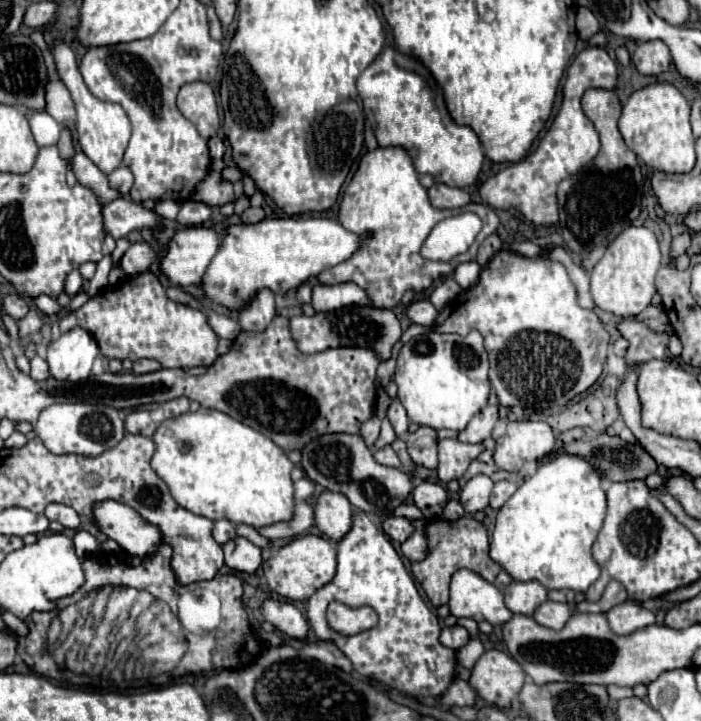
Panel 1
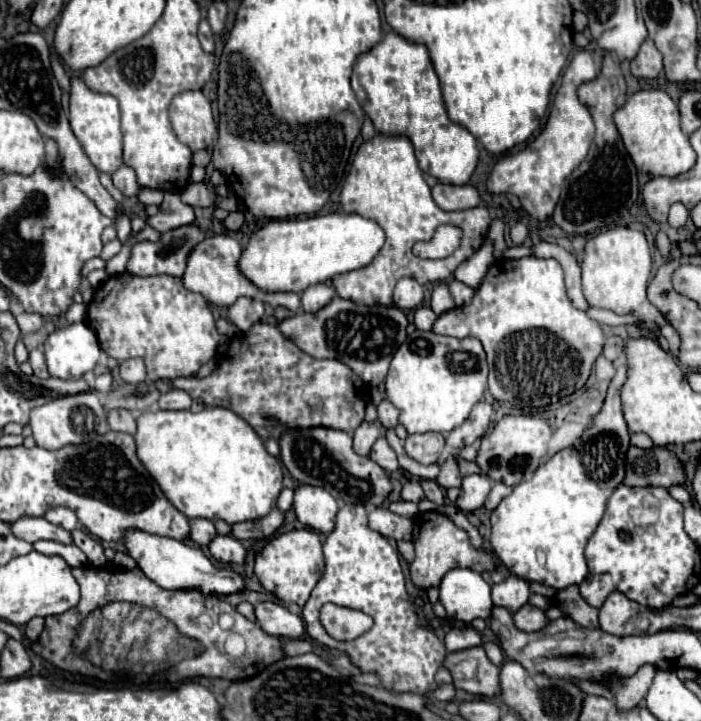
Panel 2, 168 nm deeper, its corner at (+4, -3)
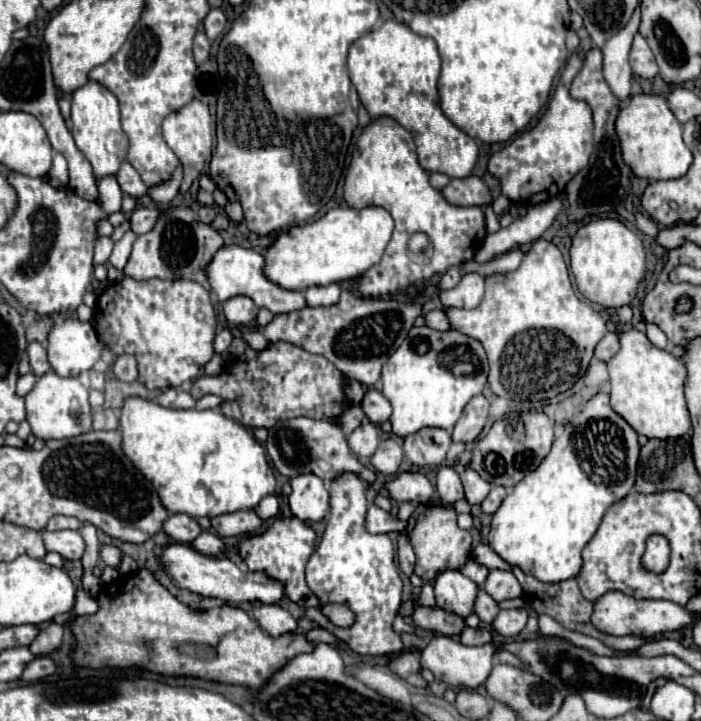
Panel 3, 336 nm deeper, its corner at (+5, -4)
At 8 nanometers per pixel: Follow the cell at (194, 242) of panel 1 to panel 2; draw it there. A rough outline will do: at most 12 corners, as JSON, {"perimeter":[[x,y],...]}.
{"perimeter":[[229,235],[201,243],[183,285],[213,305],[253,297],[301,309],[297,293],[267,293],[241,271],[243,247]]}

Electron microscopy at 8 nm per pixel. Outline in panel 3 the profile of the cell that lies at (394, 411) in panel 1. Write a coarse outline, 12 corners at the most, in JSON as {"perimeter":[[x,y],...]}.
{"perimeter":[[368,390],[362,410],[372,424],[390,418],[392,406],[378,392]]}

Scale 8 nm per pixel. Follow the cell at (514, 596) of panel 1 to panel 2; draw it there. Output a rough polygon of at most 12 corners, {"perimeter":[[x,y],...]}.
{"perimeter":[[507,577],[491,585],[493,605],[511,613],[531,595],[525,579]]}

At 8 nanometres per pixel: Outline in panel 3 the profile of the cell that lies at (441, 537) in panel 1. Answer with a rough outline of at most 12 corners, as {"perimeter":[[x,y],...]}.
{"perimeter":[[418,504],[406,534],[432,582],[470,560],[472,536],[454,508]]}

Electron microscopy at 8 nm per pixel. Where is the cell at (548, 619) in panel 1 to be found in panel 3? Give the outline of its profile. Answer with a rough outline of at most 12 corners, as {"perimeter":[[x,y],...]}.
{"perimeter":[[524,608],[500,610],[492,626],[516,636],[528,622]]}

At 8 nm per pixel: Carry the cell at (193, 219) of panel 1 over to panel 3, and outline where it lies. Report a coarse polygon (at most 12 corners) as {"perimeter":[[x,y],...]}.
{"perimeter":[[136,208],[132,230],[146,234],[162,214],[160,208]]}

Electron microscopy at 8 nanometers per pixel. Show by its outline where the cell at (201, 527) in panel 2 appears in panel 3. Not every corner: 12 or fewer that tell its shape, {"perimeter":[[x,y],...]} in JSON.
{"perimeter":[[170,514],[164,532],[182,544],[190,544],[202,532],[196,518]]}

